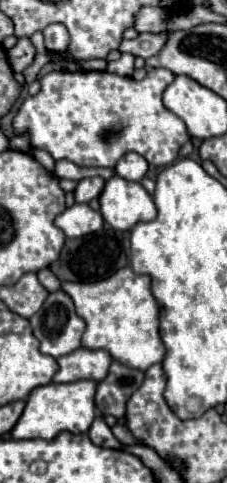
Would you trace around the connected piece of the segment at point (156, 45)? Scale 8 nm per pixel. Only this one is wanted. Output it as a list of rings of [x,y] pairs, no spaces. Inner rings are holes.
[[[161,32],[161,34],[139,34],[135,40],[123,40],[119,50],[121,52],[131,52],[131,54],[141,56],[141,58],[151,58],[163,48],[165,40],[167,40],[167,32]]]

